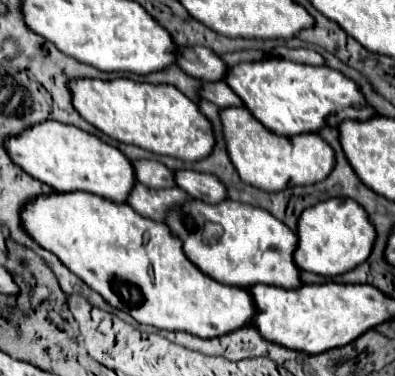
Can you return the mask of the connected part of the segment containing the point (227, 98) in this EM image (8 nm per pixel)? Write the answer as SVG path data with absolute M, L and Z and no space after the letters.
M212 82L212 84L202 84L202 88L198 90L200 98L220 106L220 108L228 108L228 106L242 106L240 100L236 100L236 94L232 94L232 90L224 84L224 82Z

